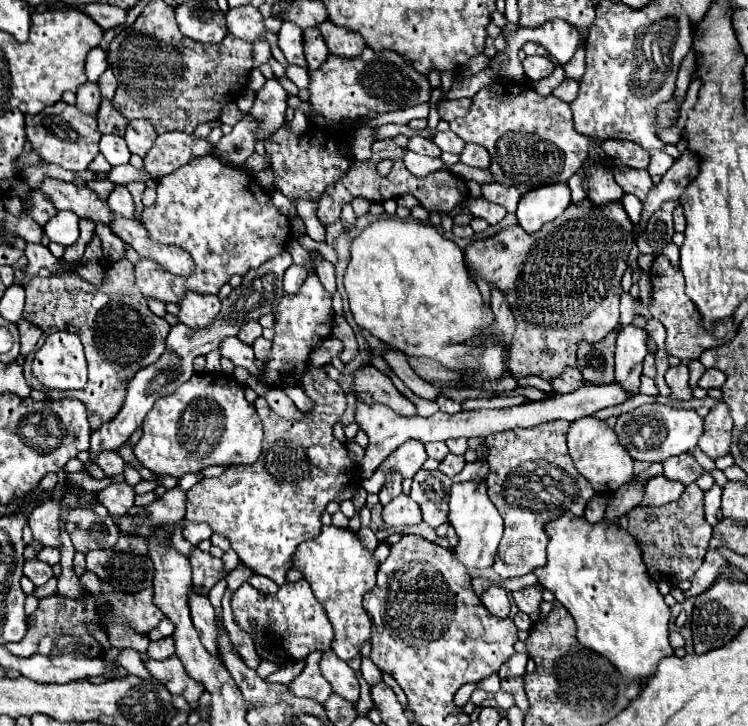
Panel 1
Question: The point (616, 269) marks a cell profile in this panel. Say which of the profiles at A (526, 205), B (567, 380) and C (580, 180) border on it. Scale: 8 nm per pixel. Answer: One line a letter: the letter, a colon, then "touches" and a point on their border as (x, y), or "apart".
A: touches (544, 224)
B: touches (562, 372)
C: touches (579, 199)

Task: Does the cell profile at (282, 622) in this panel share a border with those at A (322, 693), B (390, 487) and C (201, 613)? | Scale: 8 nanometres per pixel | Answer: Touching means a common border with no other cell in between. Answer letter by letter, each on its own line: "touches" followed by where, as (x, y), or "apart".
A: touches (312, 652)
B: apart
C: apart

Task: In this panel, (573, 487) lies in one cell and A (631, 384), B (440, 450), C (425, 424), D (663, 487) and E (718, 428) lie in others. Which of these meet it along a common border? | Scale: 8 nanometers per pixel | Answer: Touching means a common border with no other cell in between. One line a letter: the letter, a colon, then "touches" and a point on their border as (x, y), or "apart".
A: apart
B: apart
C: touches (527, 428)
D: apart
E: apart

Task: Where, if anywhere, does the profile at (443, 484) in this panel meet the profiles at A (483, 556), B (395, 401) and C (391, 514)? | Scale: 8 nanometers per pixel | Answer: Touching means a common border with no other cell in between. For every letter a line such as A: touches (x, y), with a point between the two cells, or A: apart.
A: touches (448, 502)
B: apart
C: touches (418, 505)

